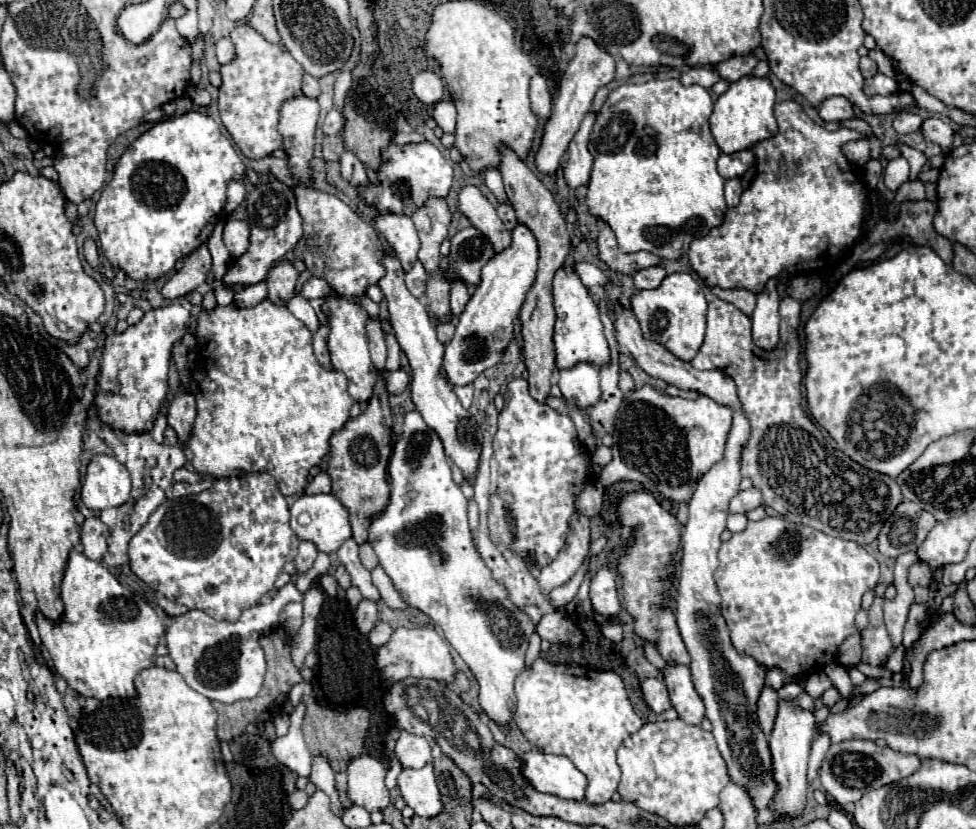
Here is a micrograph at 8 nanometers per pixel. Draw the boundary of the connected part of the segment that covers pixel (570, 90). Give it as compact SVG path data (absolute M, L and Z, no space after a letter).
M581 38L575 46L575 56L571 58L565 74L559 80L557 94L553 98L553 112L551 112L549 120L545 122L541 146L535 154L535 164L541 174L547 174L547 176L555 174L555 170L559 168L561 156L565 154L569 142L573 140L575 132L579 130L581 120L589 112L595 92L599 90L599 86L607 86L609 82L613 82L613 74L615 74L615 58L611 54L607 54L605 50L601 50L599 46L595 46L595 42L591 38Z

